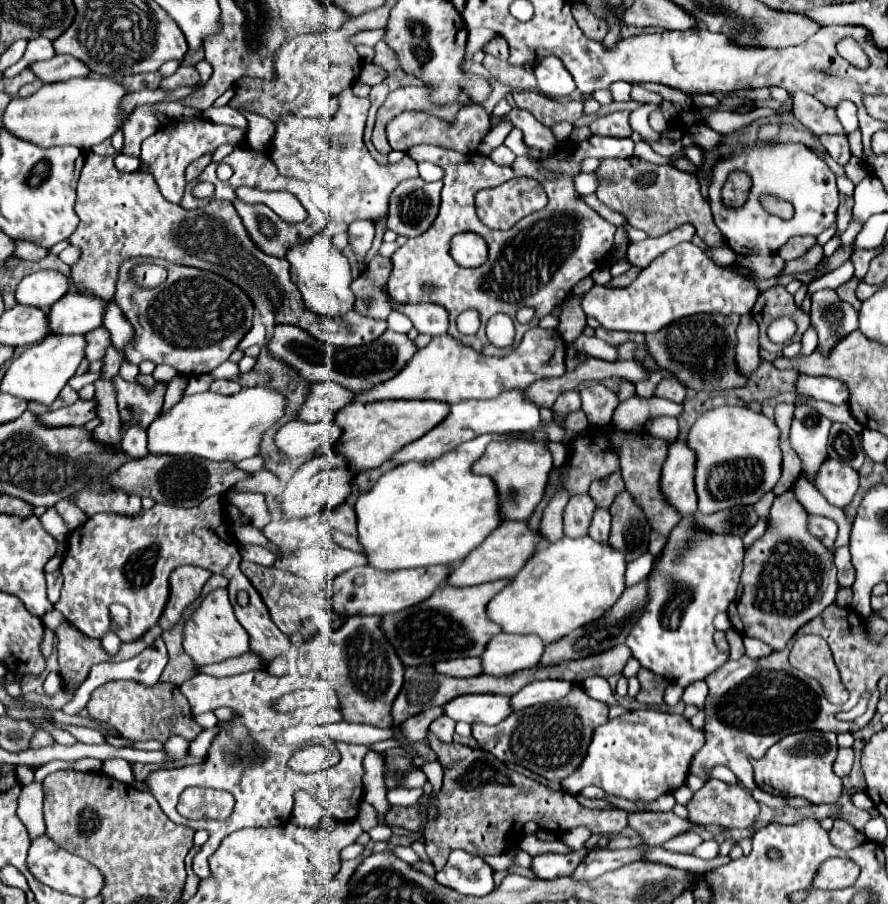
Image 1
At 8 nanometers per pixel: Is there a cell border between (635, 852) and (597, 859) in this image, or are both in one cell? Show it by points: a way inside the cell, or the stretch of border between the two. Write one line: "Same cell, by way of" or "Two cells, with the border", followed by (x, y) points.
Same cell, by way of (615, 855)

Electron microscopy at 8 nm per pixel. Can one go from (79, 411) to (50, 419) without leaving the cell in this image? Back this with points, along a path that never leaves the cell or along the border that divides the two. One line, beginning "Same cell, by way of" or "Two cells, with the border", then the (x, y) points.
Same cell, by way of (72, 413)

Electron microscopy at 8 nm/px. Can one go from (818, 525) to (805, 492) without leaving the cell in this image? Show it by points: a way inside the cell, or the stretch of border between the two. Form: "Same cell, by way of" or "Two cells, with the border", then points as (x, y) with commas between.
Two cells, with the border (806, 512), (829, 517), (838, 523), (838, 537), (835, 544), (828, 548)

